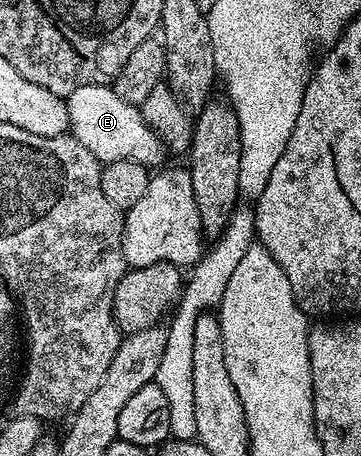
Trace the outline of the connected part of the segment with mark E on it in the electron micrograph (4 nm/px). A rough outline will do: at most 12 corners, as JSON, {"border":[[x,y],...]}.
{"border":[[77,87],[69,131],[99,163],[159,167],[166,148],[113,87]]}

